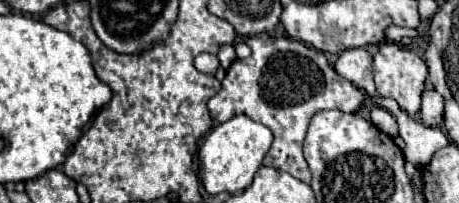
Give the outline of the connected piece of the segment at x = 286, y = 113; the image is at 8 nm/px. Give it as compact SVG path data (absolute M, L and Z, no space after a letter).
M264 32L246 38L244 42L250 46L252 54L230 66L220 92L208 100L210 116L214 116L216 122L226 122L236 114L246 114L248 118L268 126L274 134L274 142L264 156L264 166L284 170L308 184L312 176L302 154L302 142L312 116L320 110L356 114L360 112L366 96L352 82L336 74L320 50L308 48L294 38L276 38Z

